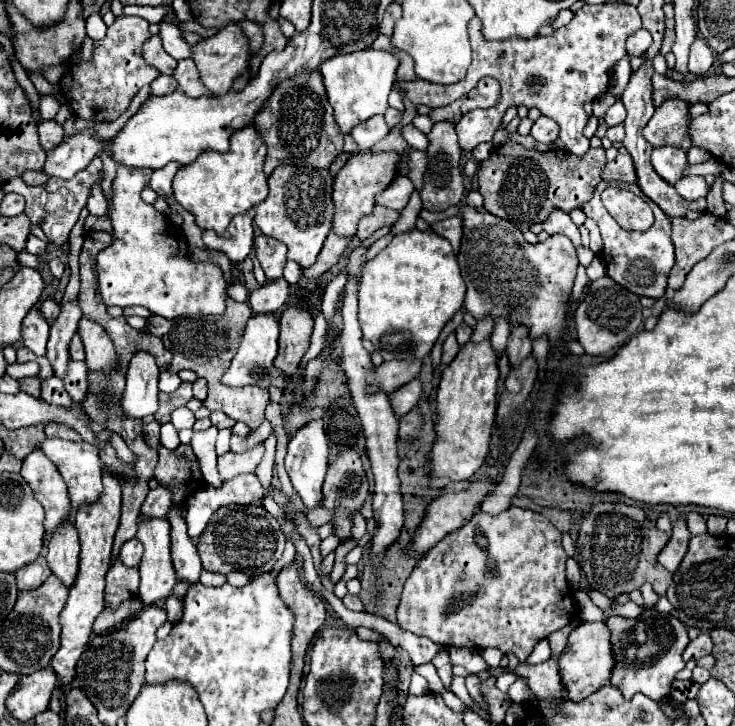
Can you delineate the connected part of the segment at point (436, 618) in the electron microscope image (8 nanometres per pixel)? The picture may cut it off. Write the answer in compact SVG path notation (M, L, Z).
M512 506L496 516L476 512L466 526L438 542L408 576L396 618L402 630L426 636L438 644L480 650L498 648L524 662L536 642L572 622L574 600L568 590L566 552L560 532L546 516Z

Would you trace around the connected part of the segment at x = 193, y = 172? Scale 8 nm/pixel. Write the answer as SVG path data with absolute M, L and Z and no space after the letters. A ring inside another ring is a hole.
M246 126L230 138L230 150L228 152L224 152L224 154L204 152L192 164L180 168L178 176L174 178L174 196L184 206L184 210L188 210L196 218L196 224L202 230L214 230L218 236L222 236L234 216L248 212L250 208L254 208L256 204L260 204L268 196L268 178L262 172L264 156L266 156L266 146L264 146L262 138L254 132L254 126Z

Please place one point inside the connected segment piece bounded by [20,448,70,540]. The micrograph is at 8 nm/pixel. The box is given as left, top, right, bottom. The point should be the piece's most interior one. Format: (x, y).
(41, 474)

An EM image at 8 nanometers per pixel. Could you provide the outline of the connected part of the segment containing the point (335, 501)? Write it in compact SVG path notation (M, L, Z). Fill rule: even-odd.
M346 448L328 468L326 482L326 504L324 508L334 510L334 534L340 536L340 540L350 538L350 514L362 508L362 502L366 500L368 492L368 478L362 468L360 452L358 448Z

